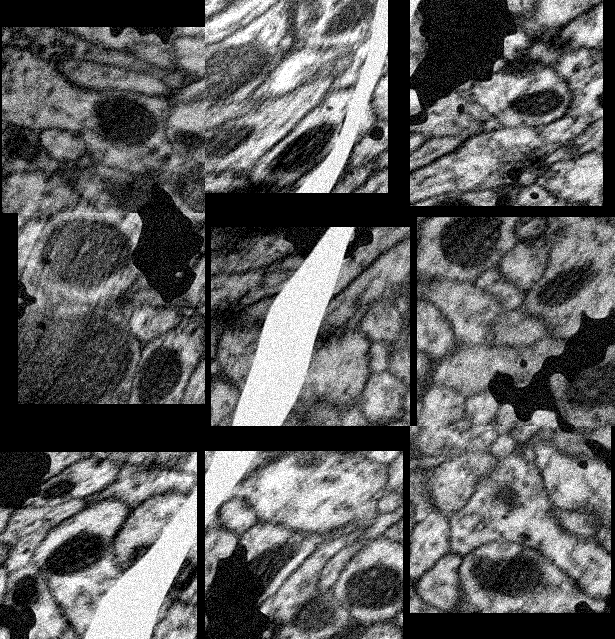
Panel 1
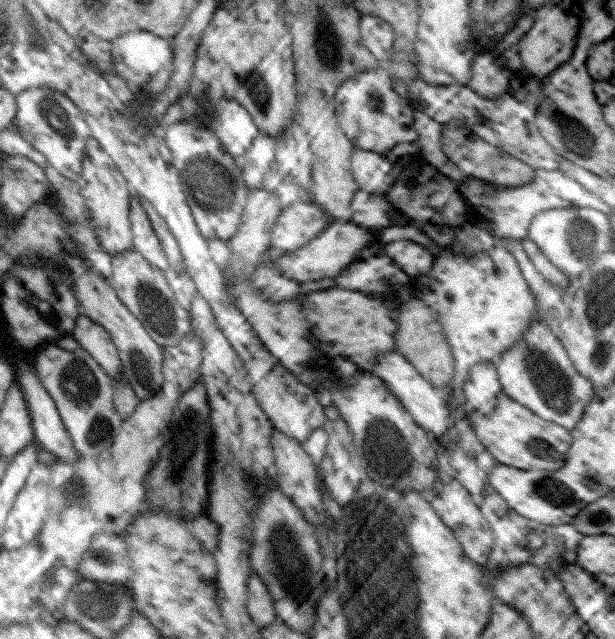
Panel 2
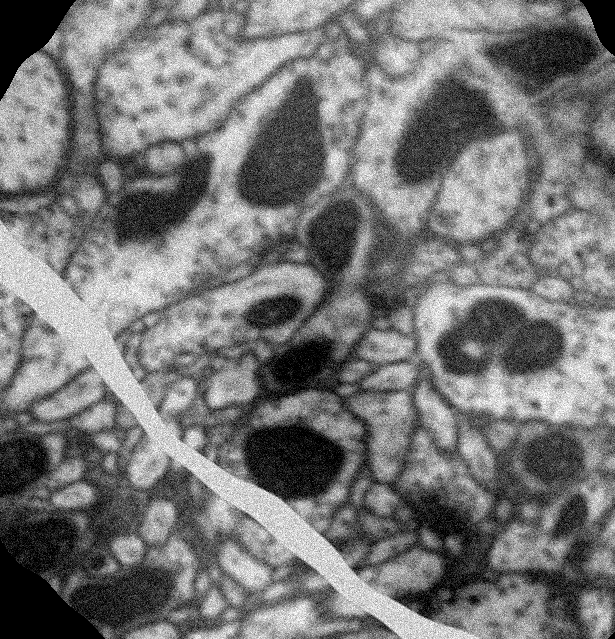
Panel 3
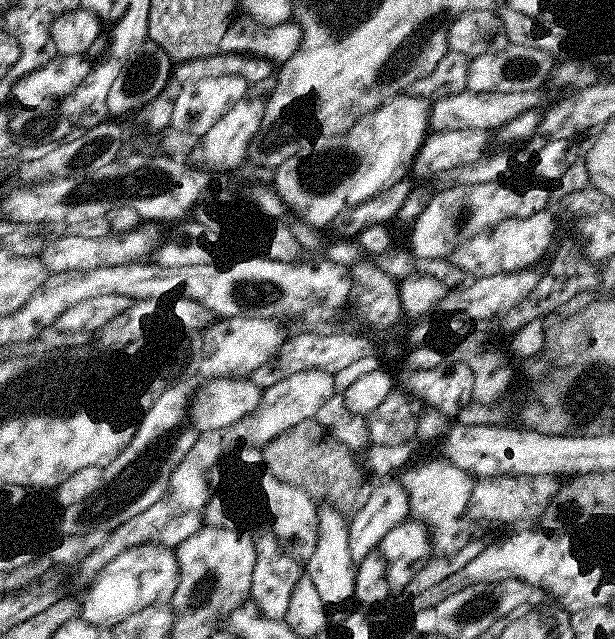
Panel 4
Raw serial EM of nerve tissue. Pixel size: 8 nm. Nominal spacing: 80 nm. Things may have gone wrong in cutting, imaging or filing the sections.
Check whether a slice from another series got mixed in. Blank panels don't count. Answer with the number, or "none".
3

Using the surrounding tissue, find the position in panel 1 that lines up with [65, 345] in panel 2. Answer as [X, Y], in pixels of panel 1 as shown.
[283, 41]

